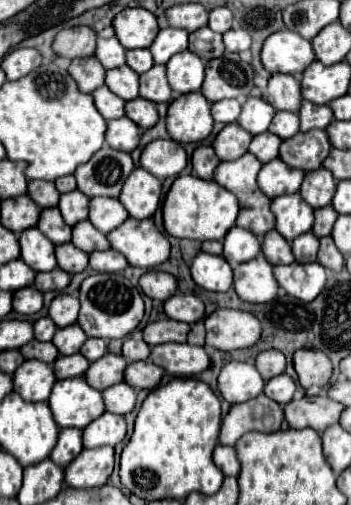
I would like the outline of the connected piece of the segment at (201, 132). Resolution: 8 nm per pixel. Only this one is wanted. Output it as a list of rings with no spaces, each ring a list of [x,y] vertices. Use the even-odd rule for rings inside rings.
[[[200,92],[182,94],[168,108],[166,128],[170,138],[180,144],[202,142],[212,132],[212,126],[210,102]]]

